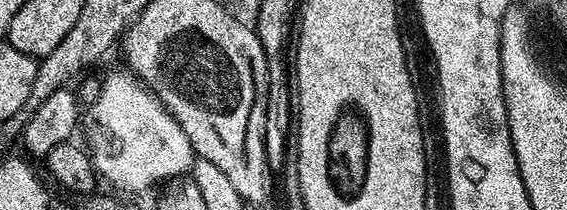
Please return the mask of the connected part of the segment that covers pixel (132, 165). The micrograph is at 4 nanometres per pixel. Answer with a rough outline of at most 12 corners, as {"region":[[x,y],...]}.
{"region":[[127,69],[87,111],[92,167],[117,191],[191,171],[178,120]]}

